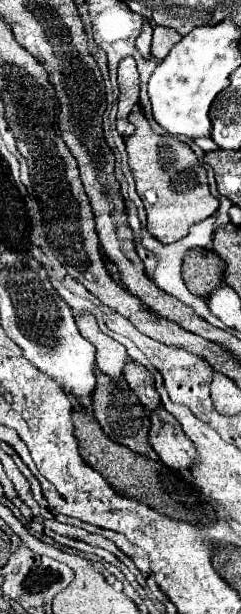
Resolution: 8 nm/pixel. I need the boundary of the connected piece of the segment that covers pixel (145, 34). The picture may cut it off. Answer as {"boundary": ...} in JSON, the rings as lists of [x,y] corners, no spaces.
{"boundary":[[[147,21],[143,23],[143,29],[141,29],[141,35],[137,37],[137,41],[135,41],[135,47],[137,47],[137,51],[145,57],[145,59],[149,59],[151,57],[151,33],[153,33],[153,29],[151,29],[151,25],[147,25]]]}

